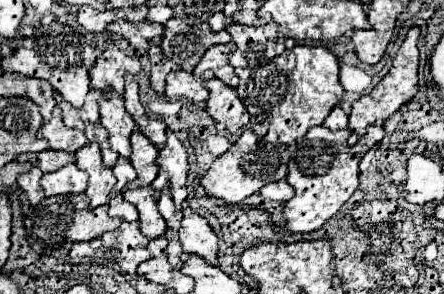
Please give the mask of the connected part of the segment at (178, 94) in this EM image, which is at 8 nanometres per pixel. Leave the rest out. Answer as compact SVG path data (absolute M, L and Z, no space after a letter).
M178 70L170 72L166 78L166 96L168 100L178 100L184 96L194 102L204 102L208 98L208 90L204 88L204 80L200 76Z

